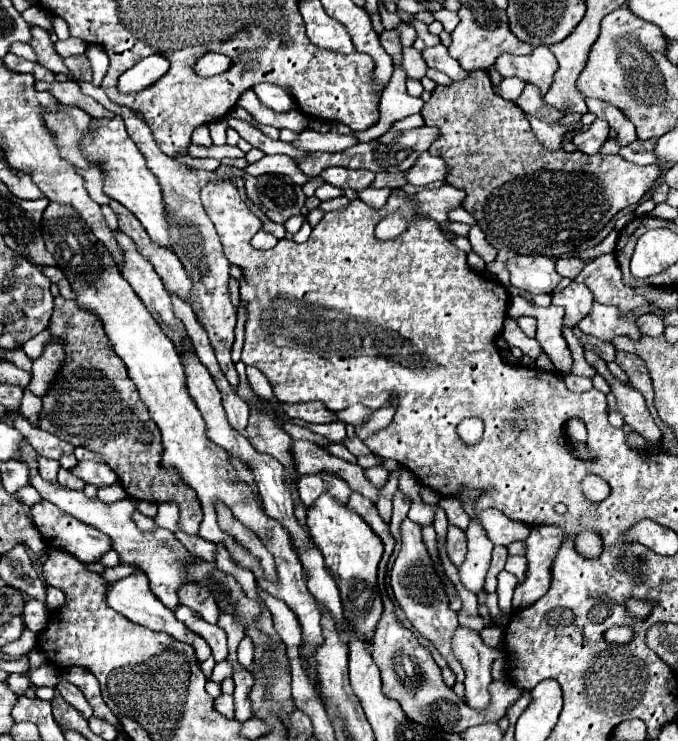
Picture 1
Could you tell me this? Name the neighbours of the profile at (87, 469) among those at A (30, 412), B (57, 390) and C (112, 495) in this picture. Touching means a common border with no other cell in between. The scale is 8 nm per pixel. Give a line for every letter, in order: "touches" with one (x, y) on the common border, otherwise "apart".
A: apart
B: touches (111, 469)
C: touches (108, 484)

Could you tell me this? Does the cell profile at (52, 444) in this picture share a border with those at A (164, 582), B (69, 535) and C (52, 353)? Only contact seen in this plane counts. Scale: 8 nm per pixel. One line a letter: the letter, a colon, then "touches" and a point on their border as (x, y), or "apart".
A: touches (32, 446)
B: apart
C: apart

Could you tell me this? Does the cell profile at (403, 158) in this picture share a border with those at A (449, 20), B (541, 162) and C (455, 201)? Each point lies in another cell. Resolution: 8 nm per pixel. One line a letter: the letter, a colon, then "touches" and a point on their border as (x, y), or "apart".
A: apart
B: touches (437, 137)
C: apart

